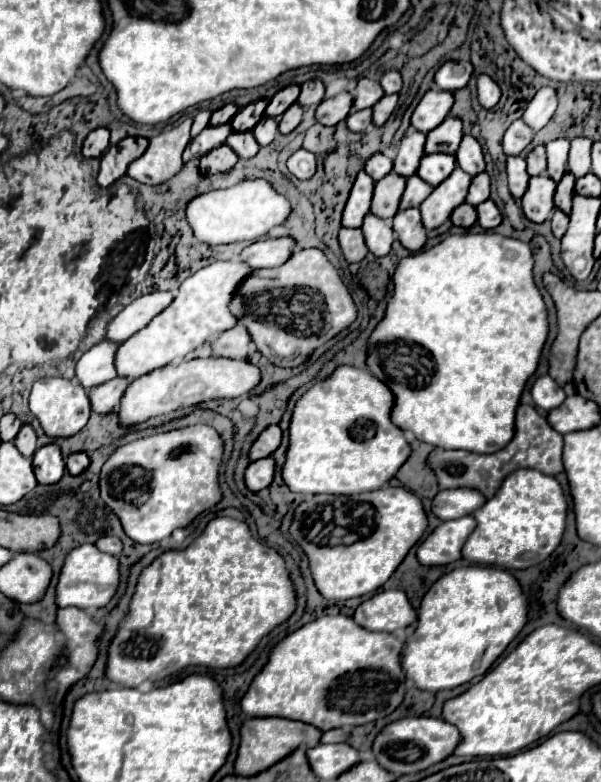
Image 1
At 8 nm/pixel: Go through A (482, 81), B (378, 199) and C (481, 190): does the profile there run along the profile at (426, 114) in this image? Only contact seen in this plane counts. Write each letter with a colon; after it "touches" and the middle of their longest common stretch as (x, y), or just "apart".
A: apart
B: apart
C: apart

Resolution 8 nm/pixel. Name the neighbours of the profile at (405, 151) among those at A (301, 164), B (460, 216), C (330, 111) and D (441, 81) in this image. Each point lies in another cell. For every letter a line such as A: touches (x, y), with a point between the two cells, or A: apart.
A: apart
B: apart
C: apart
D: apart

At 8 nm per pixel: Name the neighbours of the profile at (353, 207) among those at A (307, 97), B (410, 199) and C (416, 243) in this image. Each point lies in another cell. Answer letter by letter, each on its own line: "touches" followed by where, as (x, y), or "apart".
A: apart
B: apart
C: apart

